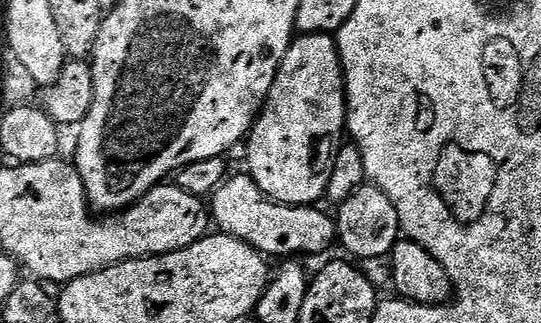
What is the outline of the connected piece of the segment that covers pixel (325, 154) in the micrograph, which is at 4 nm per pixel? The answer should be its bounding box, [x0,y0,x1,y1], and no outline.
[245,33,347,205]

